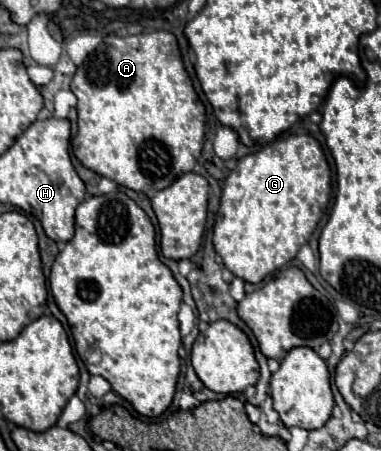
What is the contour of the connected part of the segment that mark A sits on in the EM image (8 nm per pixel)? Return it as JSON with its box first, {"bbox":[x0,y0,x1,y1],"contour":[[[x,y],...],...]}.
{"bbox":[71,31,207,193],"contour":[[[151,31],[127,37],[107,35],[83,65],[77,67],[71,91],[77,95],[79,113],[79,131],[71,145],[75,157],[87,169],[141,193],[165,189],[177,177],[193,171],[205,143],[207,113],[185,71],[181,49],[173,33]]]}

